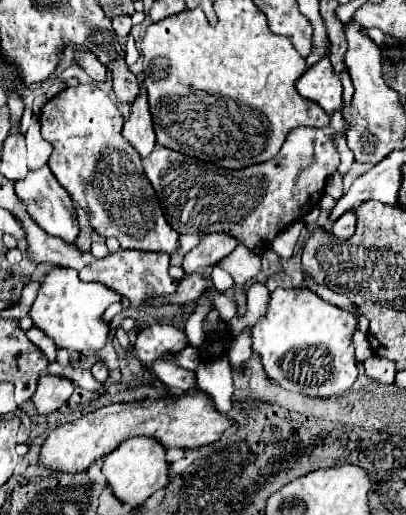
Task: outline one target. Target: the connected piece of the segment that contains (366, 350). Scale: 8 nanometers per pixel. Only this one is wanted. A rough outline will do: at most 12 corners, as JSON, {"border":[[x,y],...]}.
{"border":[[360,330],[353,335],[355,357],[364,362],[372,355],[367,335]]}

